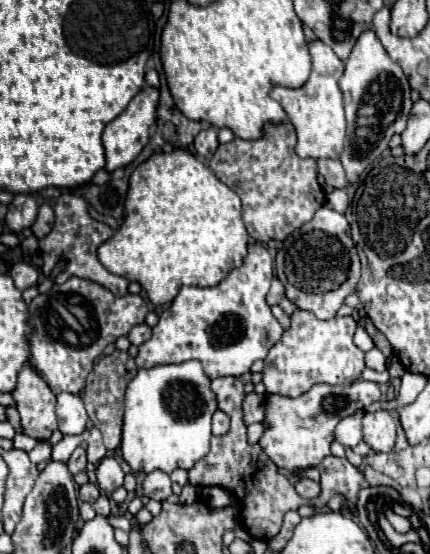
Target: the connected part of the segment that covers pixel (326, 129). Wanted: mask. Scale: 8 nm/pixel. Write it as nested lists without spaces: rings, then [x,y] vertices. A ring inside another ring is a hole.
[[[308,40],[308,52],[312,56],[312,74],[302,88],[284,88],[274,86],[270,96],[282,104],[288,120],[294,124],[298,142],[296,152],[302,158],[338,158],[344,146],[346,120],[344,120],[344,102],[338,80],[344,72],[344,62],[334,54],[334,50],[320,40]]]

